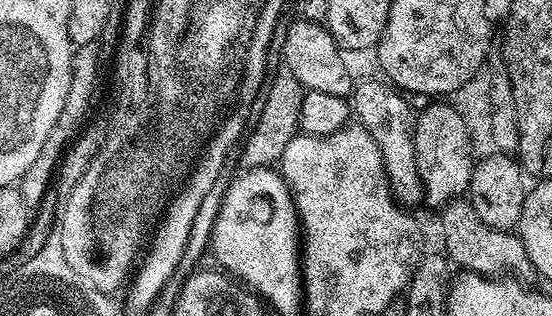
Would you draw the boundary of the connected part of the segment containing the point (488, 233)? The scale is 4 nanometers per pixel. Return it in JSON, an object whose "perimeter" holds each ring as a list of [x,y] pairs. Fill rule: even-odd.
{"perimeter":[[[467,198],[451,199],[439,215],[440,231],[444,234],[442,251],[455,266],[457,263],[464,271],[489,277],[504,277],[509,273],[524,277],[524,274],[532,271],[532,262],[528,259],[519,234],[499,231],[486,225]]]}

